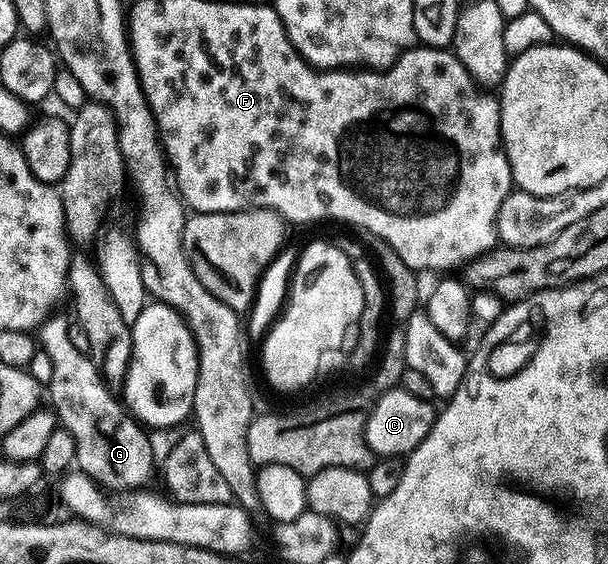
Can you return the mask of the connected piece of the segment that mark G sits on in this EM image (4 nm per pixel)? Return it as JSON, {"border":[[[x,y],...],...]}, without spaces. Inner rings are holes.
{"border":[[[54,313],[39,328],[39,347],[51,357],[51,381],[47,385],[47,399],[57,414],[60,426],[75,437],[76,466],[81,475],[91,477],[106,492],[136,492],[144,488],[153,475],[155,460],[151,453],[149,431],[129,414],[124,402],[109,392],[101,380],[94,360],[75,349],[69,332],[70,320]]]}

